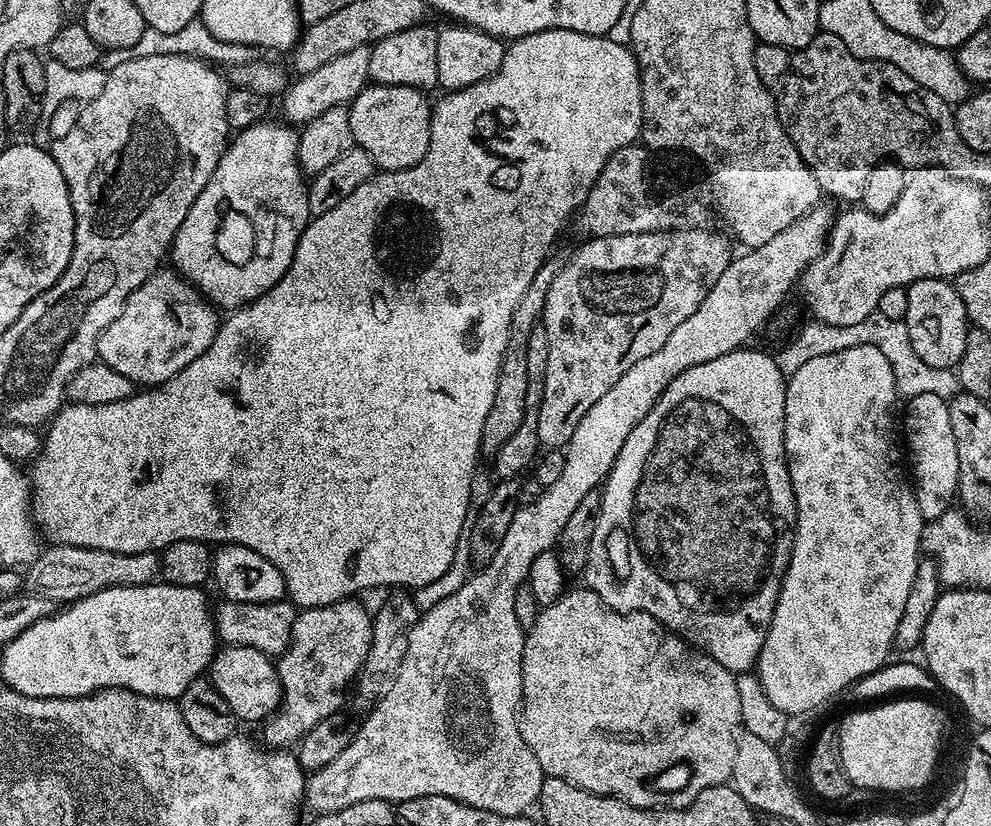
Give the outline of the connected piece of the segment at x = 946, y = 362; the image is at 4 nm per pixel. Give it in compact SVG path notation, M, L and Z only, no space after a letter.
M922 278L909 284L907 290L906 318L903 322L910 334L910 346L914 346L914 354L918 354L926 366L955 369L966 350L966 338L970 331L966 306L955 283L947 279Z

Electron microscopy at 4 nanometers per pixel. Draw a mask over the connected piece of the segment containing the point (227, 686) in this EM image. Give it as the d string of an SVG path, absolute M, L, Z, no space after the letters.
M230 644L221 647L213 655L210 665L212 688L226 698L226 706L236 715L237 721L257 720L263 722L280 706L284 697L284 687L280 684L280 675L276 672L273 657L262 650L254 650L250 646Z

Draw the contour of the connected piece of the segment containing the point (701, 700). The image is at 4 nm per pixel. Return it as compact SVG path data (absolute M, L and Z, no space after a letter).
M588 588L565 591L554 603L541 607L534 626L527 629L524 638L522 658L522 694L524 699L520 709L520 733L530 746L538 766L542 766L545 776L569 780L582 790L590 790L599 796L616 796L639 808L688 808L710 786L718 786L731 781L736 753L736 737L742 731L742 705L738 703L736 676L701 649L683 640L664 624L660 624L645 612L615 612L604 603L599 592Z

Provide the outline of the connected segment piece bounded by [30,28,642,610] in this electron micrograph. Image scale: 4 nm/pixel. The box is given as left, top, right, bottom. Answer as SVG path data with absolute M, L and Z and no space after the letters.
M551 28L535 32L529 36L523 36L511 41L504 49L504 61L502 66L490 78L478 82L474 86L448 90L443 93L440 101L432 104L432 121L430 122L430 146L426 150L426 158L406 170L397 172L377 171L354 194L342 198L334 210L326 210L326 214L312 216L308 225L304 227L304 233L300 235L298 246L294 250L294 258L282 274L282 278L272 288L266 290L257 300L235 309L231 314L223 317L220 329L216 332L214 342L206 345L204 353L190 366L186 366L174 378L170 378L165 384L157 384L147 390L137 391L130 398L122 402L106 402L105 404L77 404L65 403L64 407L52 417L47 425L46 435L42 440L40 455L31 461L30 483L32 486L32 519L36 521L37 529L41 533L48 532L49 541L52 544L65 544L66 546L82 546L94 550L110 550L118 554L142 554L143 552L156 552L169 548L174 542L183 540L203 540L209 546L221 544L241 544L266 558L282 574L284 590L287 599L297 609L325 608L339 600L347 600L357 594L367 593L369 588L391 589L391 584L397 584L397 589L412 588L422 590L427 584L435 584L440 581L442 574L450 570L454 558L458 555L456 548L460 544L460 531L465 531L466 521L470 516L468 503L472 500L472 475L476 472L476 459L481 459L480 439L482 438L482 426L486 426L486 414L490 414L490 405L494 402L494 390L498 386L498 370L502 366L502 354L506 350L506 338L510 330L510 317L514 314L514 306L522 302L522 294L526 294L526 286L534 282L534 274L544 261L549 259L552 243L556 235L568 224L568 219L575 217L584 207L590 190L602 174L606 162L618 150L622 150L628 144L637 143L640 140L640 127L642 126L642 90L640 89L640 63L636 61L636 55L632 53L628 44L619 44L611 40L609 35L591 36L565 28Z

